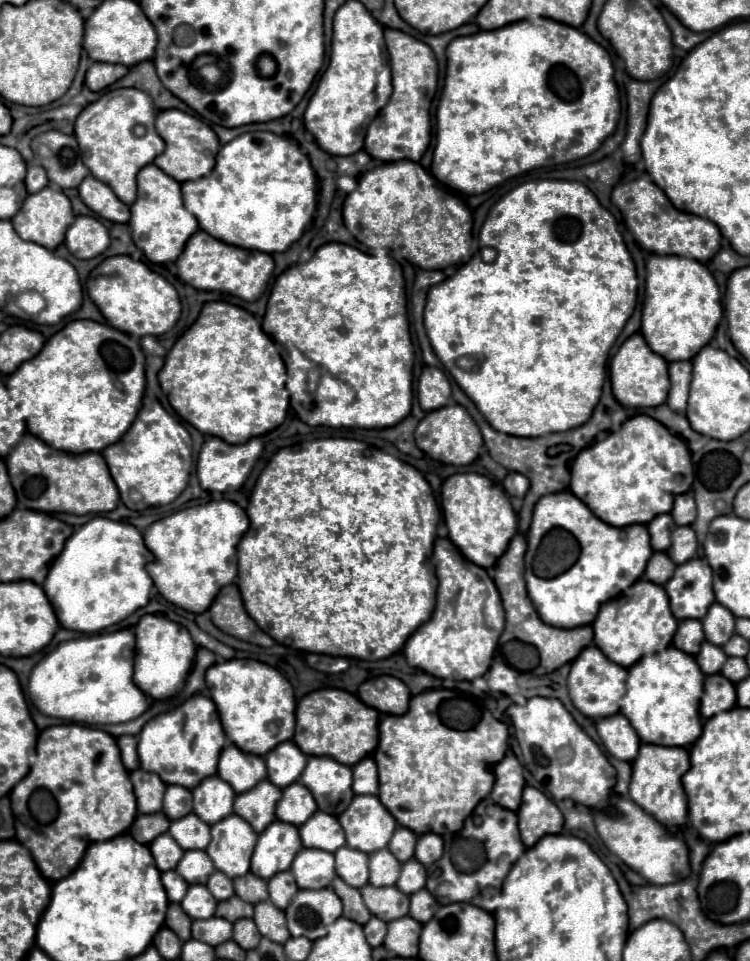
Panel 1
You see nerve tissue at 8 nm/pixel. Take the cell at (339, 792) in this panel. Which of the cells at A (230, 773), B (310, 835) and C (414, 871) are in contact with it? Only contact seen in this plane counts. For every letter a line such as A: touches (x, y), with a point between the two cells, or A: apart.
A: apart
B: touches (327, 813)
C: apart

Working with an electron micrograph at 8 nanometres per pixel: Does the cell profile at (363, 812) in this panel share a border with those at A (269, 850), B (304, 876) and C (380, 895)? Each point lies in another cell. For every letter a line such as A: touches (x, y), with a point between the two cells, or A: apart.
A: apart
B: apart
C: apart

